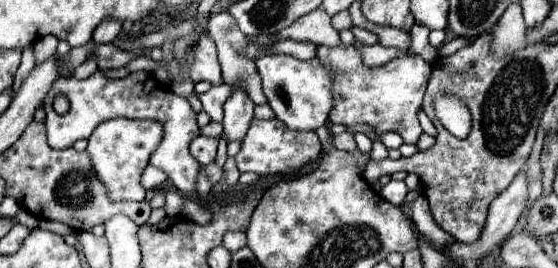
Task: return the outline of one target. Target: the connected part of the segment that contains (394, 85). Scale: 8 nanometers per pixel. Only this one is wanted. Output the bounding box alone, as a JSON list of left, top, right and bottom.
[316,44,432,144]

